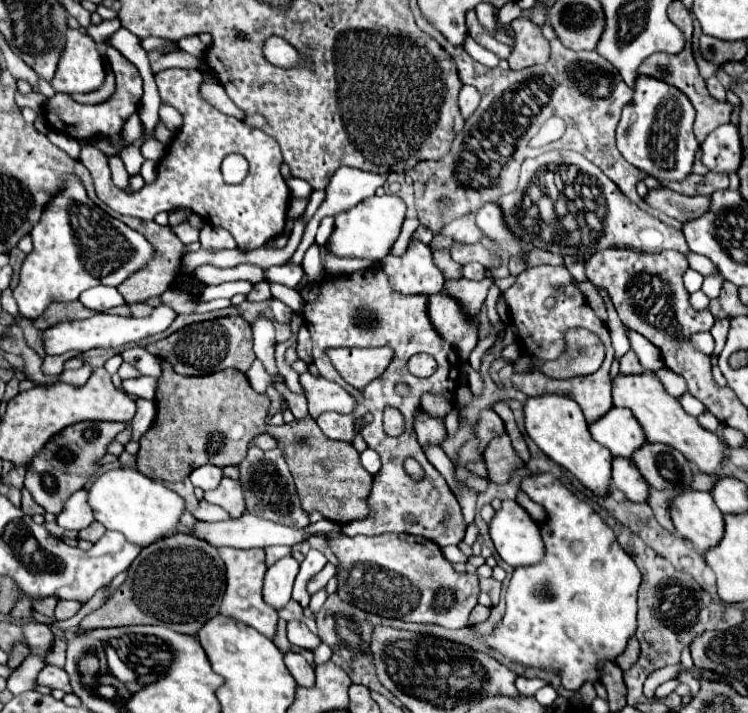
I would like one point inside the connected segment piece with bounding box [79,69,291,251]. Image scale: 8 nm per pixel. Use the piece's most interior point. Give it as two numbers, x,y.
254,211

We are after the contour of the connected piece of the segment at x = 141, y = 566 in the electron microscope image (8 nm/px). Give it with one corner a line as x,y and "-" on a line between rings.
175,533
141,549
137,559
127,569
127,579
123,585
115,589
115,595
109,597
103,607
89,613
77,629
87,633
101,627
165,625
173,631
195,635
219,613
225,585
225,565
217,547
195,535

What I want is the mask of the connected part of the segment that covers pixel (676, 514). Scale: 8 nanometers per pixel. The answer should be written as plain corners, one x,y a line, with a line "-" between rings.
683,491
671,501
671,519
681,537
689,539
699,553
719,545
725,533
725,519
711,493

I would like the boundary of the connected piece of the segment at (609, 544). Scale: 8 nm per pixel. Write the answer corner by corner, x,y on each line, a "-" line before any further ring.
541,473
525,477
521,481
521,491
547,509
547,521
541,523
545,557
535,567
515,569
505,595
505,615
491,633
483,635
483,641
491,651
501,653
513,663
557,673
561,677
561,685
567,691
577,691
585,681
601,681
603,661
617,659
623,653
627,641
635,635
637,589
641,583
641,573
631,557
621,549
615,533
601,521
601,517
587,503
579,501
553,475

